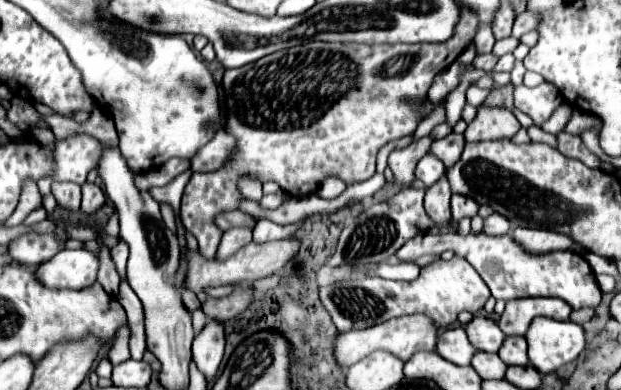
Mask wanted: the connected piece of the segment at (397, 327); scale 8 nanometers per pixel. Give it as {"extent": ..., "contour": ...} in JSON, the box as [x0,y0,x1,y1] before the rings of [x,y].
{"extent":[333,315,437,371],"contour":[[[407,315],[407,317],[389,319],[385,323],[379,323],[379,325],[367,327],[367,329],[349,329],[349,331],[337,333],[333,355],[335,355],[335,361],[339,363],[339,367],[343,371],[347,371],[353,363],[361,361],[363,357],[371,355],[373,351],[387,351],[387,353],[393,353],[395,357],[399,357],[401,361],[407,361],[419,351],[435,351],[435,343],[437,343],[437,329],[433,327],[433,323],[429,323],[429,319],[425,319],[425,315]]]}

